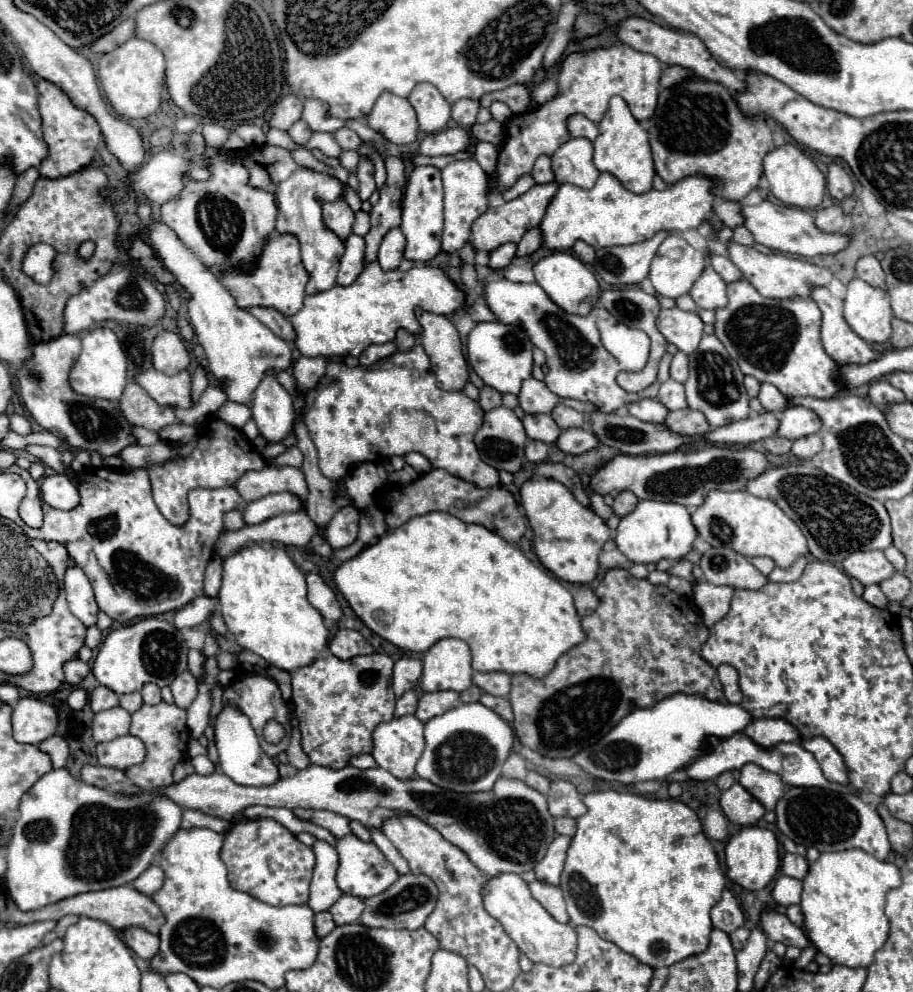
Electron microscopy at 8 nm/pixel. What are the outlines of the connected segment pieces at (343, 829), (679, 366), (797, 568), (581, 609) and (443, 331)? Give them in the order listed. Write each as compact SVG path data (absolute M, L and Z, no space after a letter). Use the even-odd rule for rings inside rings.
M295 808L293 810L295 816L299 816L301 820L307 820L307 822L313 822L317 826L323 826L327 828L335 838L345 838L351 834L351 826L349 826L349 820L335 814L335 812L329 812L329 810L305 810L305 808Z
M677 352L673 356L673 362L671 362L671 378L677 380L677 382L685 382L687 376L689 376L689 360L687 360L687 354Z
M797 558L793 562L793 566L789 566L789 568L775 568L769 574L769 580L771 582L795 582L795 580L799 580L803 576L807 564L809 564L809 558Z
M581 588L575 596L575 608L577 608L579 616L591 614L597 608L597 604L599 604L599 600L595 598L595 592L589 588Z
M417 310L415 314L417 314L419 324L423 326L423 334L421 334L419 340L421 340L427 356L431 358L431 366L433 366L435 376L437 376L437 386L445 392L463 390L463 386L469 382L469 368L467 368L467 360L463 356L463 344L461 344L457 328L445 316L431 314L431 312L425 312L425 310Z

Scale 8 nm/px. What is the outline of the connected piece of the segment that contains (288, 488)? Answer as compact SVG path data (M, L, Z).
M265 466L259 472L247 472L235 482L235 490L241 494L245 502L259 500L273 492L293 492L299 494L303 500L307 496L307 484L303 472L299 468L277 468Z

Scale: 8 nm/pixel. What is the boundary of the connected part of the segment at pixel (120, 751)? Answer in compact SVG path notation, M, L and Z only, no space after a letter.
M131 734L119 736L111 742L97 744L97 758L101 766L127 770L129 766L141 764L145 760L145 744Z

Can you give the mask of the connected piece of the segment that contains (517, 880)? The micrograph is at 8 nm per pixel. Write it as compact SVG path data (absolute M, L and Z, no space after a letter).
M503 874L499 878L489 878L487 890L483 892L485 910L497 918L511 940L527 954L533 962L543 962L547 966L565 966L575 960L575 940L577 930L571 924L557 922L529 892L527 882L519 874Z

